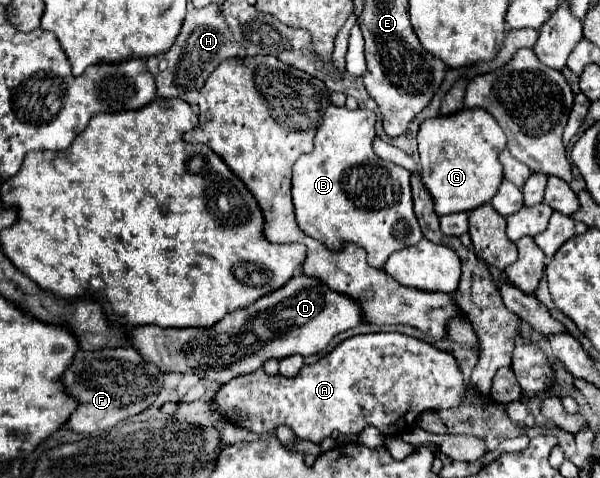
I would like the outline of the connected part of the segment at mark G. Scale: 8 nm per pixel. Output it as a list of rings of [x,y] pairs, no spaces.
[[[482,108],[456,112],[454,116],[438,116],[424,120],[418,132],[418,152],[422,162],[422,182],[434,198],[438,216],[470,212],[486,204],[498,192],[504,180],[498,154],[506,148],[506,134]]]

